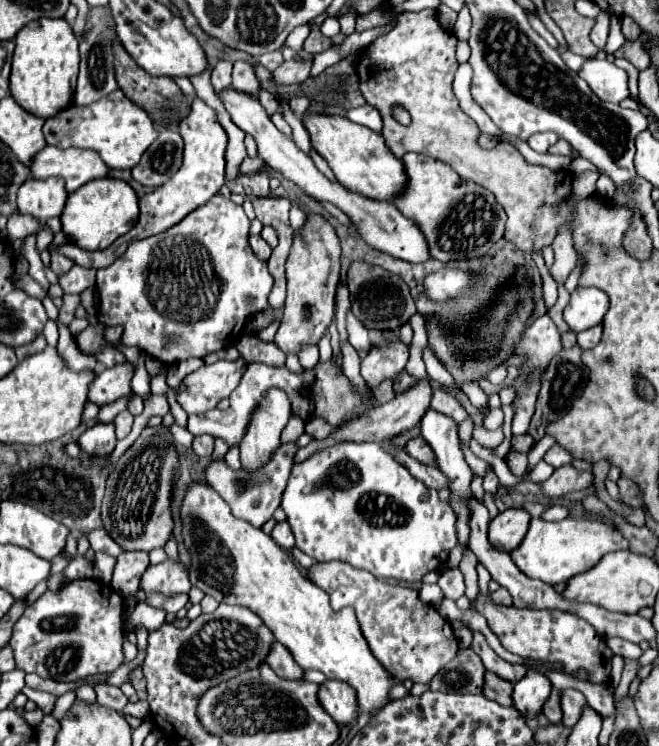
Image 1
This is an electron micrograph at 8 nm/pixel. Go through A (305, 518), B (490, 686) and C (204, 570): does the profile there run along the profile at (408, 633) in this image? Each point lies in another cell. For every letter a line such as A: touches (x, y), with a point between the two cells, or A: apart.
A: touches (361, 569)
B: apart
C: touches (357, 622)

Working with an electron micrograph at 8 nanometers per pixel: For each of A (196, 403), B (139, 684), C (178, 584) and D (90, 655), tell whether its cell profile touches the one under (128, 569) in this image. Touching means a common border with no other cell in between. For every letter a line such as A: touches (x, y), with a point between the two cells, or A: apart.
A: apart
B: apart
C: touches (141, 576)
D: touches (115, 589)

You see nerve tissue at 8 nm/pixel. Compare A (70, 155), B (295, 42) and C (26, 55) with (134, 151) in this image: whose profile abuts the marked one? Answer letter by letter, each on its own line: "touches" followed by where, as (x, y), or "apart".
A: touches (83, 148)
B: apart
C: touches (59, 112)

